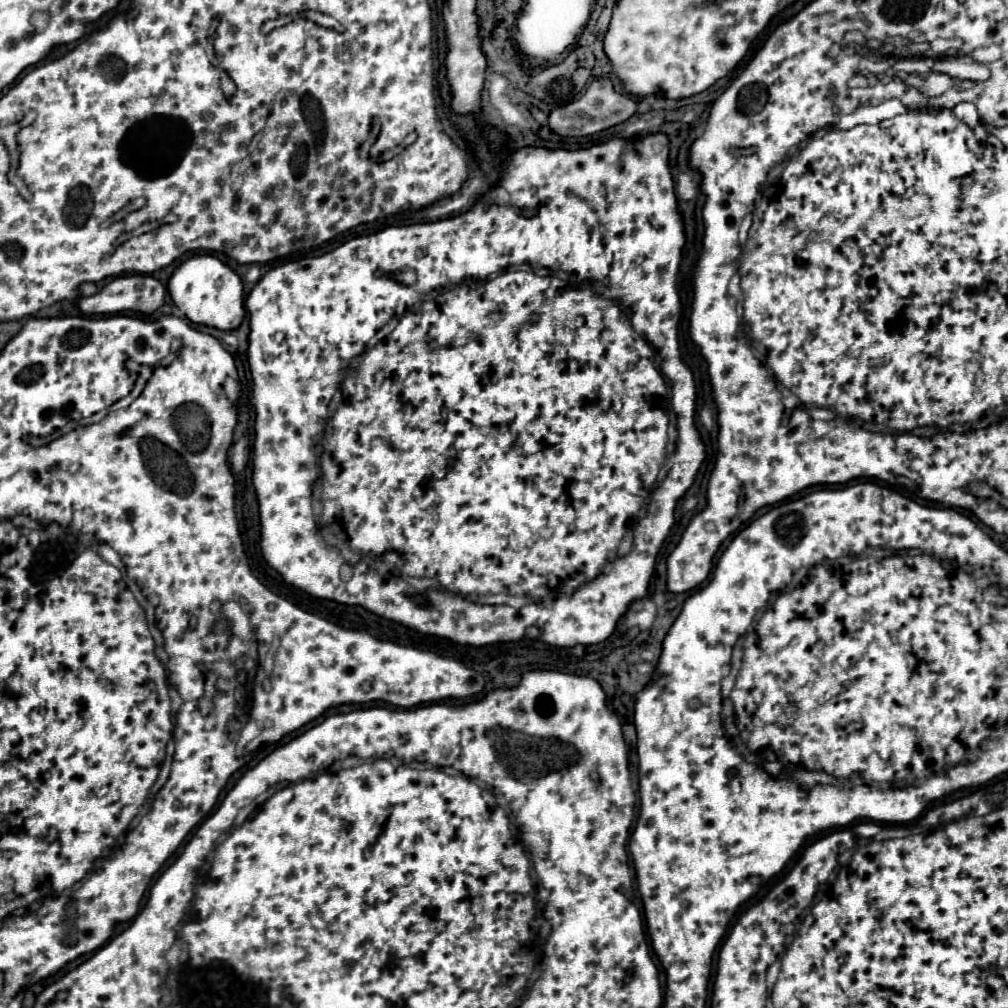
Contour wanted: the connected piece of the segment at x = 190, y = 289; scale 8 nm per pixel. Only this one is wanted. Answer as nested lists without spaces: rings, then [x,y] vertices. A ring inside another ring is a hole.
[[[210,254],[192,256],[184,260],[172,274],[168,282],[168,292],[178,306],[178,310],[194,324],[204,324],[218,330],[236,330],[240,328],[246,310],[244,310],[244,286],[238,274],[222,264]]]

